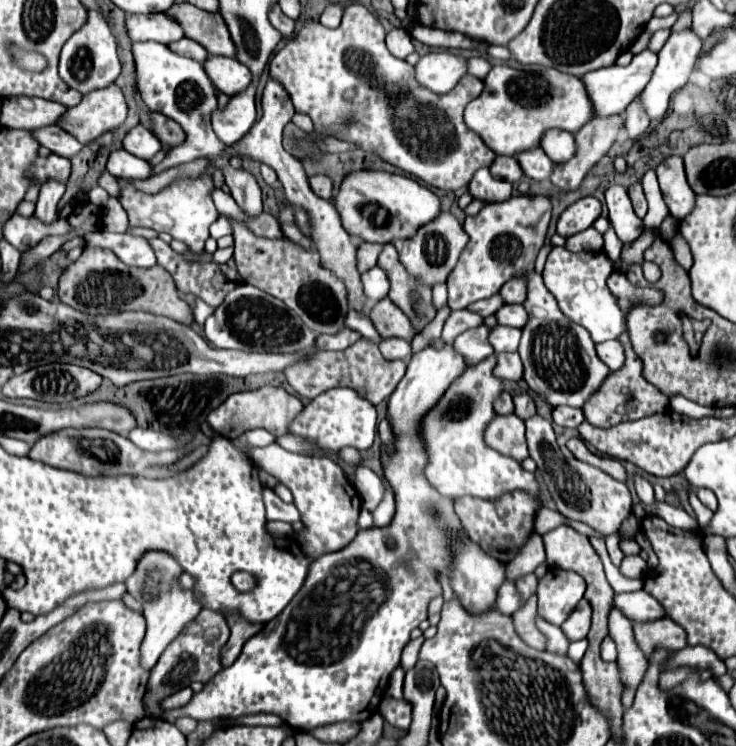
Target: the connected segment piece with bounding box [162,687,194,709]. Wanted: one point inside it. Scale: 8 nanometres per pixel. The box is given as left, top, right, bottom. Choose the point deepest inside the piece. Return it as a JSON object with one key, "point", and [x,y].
{"point":[183,696]}

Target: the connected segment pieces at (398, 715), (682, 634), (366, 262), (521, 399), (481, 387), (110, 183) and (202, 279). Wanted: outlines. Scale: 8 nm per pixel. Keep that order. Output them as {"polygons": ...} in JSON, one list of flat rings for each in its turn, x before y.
{"polygons":[[[390,699,390,701,382,701,380,705,380,713,384,719,388,719,390,725,394,727,400,727,400,729,408,729,410,723,412,723,412,711,410,711,410,705,406,701,396,701,396,699]],[[668,617,652,623,634,623,634,635,640,649,644,649,646,657,656,649,656,645,674,651,684,649,688,645,686,631]],[[360,243,360,247,358,247,358,271,364,273,364,271,368,271,370,267,374,267,380,251,382,251,382,245]],[[520,393,520,395,516,395,516,397,514,397,514,407,516,407,514,413,516,413,520,419,528,419,528,417,532,417,532,415,536,413,534,401,530,399,528,393]],[[490,355,478,365,466,367,466,371,446,389,442,399,432,407,432,411,424,415,420,429,420,437,428,455,424,475,430,485,438,489,440,495,450,499,464,495,480,499,498,499,506,493,524,491,530,493,536,501,542,501,540,483,536,475,522,469,522,465,514,457,496,453,484,441,486,425,496,415,494,401,506,391,504,381,494,377,494,365,496,357]],[[104,171,98,180,99,185,104,188,111,196,116,199,119,198,120,186,118,181,114,176,112,176,108,171]],[[158,237,150,239,150,245,152,245,154,253,156,253,156,259,158,259,158,265,160,265,160,267,164,267,166,271,174,271,174,269,176,269,176,275,172,275,174,281,176,281,176,287,178,287,182,293,192,293,194,297,204,299,204,301,206,301,208,305,212,305,212,307,218,307,218,305,224,301,226,293,240,283,240,275,238,275,234,269,228,269,226,265,214,265,214,263,208,263,208,261,186,263,186,261,182,259,182,255,174,253,174,251,170,249,170,245,164,243,164,241,158,239]]]}

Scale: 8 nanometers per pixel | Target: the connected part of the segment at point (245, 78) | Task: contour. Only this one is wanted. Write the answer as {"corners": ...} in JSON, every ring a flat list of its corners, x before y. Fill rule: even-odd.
{"corners":[[210,55,204,63,204,69,206,69,208,77,212,79,212,83,216,85,216,89,226,93,228,97,248,89,250,81,252,81,250,69,246,65,242,65,238,59]]}

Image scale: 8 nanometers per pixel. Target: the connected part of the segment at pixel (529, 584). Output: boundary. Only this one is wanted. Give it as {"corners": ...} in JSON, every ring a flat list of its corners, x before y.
{"corners":[[528,573,528,575,522,575,522,577,516,579,516,587,522,593,524,601,536,591,536,585,538,585,538,577,534,573]]}

